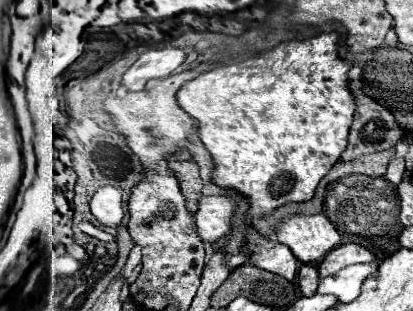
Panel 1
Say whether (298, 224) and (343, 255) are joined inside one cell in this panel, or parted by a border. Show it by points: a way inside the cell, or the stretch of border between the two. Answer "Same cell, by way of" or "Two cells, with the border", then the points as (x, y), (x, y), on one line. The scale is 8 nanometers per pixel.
Two cells, with the border (317, 265), (329, 254), (329, 251), (332, 251), (335, 247), (338, 247), (340, 244), (342, 244), (342, 242)

